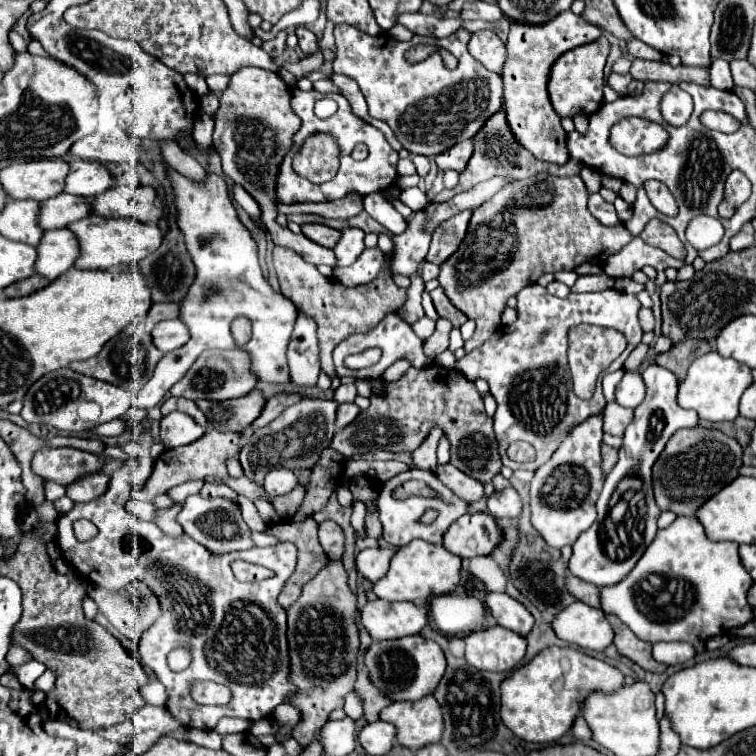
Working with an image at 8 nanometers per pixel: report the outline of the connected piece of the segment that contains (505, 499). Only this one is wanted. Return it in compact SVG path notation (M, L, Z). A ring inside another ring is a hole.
M509 486L509 488L501 490L499 494L491 496L487 506L495 518L517 518L521 514L523 502L521 502L521 496L517 494L517 490L513 490L513 486Z

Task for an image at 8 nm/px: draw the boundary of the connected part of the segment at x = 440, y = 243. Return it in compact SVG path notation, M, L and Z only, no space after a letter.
M463 210L455 216L451 216L449 220L443 220L435 232L433 232L433 242L427 254L427 260L433 264L443 264L445 258L449 258L461 244L461 240L465 238L467 232L467 224L469 224L469 210Z

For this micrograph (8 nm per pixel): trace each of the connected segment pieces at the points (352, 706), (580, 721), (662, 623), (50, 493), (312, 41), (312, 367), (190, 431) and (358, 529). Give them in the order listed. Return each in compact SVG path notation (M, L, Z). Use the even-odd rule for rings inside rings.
M351 692L347 698L345 698L345 712L349 718L353 720L361 720L363 718L363 702L361 698L357 696L357 692Z
M581 716L581 718L577 718L577 722L573 724L573 730L571 730L571 734L577 738L577 740L581 740L581 742L587 742L587 740L591 740L591 728L589 728L589 724L585 722L585 718Z
M679 516L669 528L657 532L655 540L649 544L627 578L613 586L601 588L601 610L605 614L619 616L633 630L633 634L645 642L655 644L683 640L695 646L701 654L705 652L707 638L751 620L751 608L747 602L747 592L751 586L753 578L741 564L737 542L713 542L707 538L705 528L697 518ZM649 574L677 580L675 602L657 606L657 602L649 604L645 600L641 586Z
M45 481L43 486L45 497L49 501L55 502L66 494L66 488L54 482Z
M297 28L295 30L297 38L299 38L299 46L305 54L313 54L317 50L317 38L309 28Z
M297 312L295 328L287 348L287 360L291 380L297 386L317 384L319 376L319 346L317 346L317 324L311 316Z
M173 412L161 418L161 442L165 448L177 448L199 440L207 428L199 426L189 414Z
M361 501L354 502L352 507L351 525L357 534L358 539L367 537L365 531L366 506Z

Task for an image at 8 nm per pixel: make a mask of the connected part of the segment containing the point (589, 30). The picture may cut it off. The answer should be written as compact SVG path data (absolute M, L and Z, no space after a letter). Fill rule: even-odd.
M571 10L559 14L553 22L545 26L511 26L507 40L509 62L505 64L503 84L505 84L505 118L515 136L515 140L529 150L535 158L558 165L564 165L569 160L566 140L567 133L561 128L559 114L553 110L547 82L551 78L551 66L555 60L587 42L593 42L601 36L601 30L589 24L585 18L575 16ZM569 34L569 38L565 38Z

